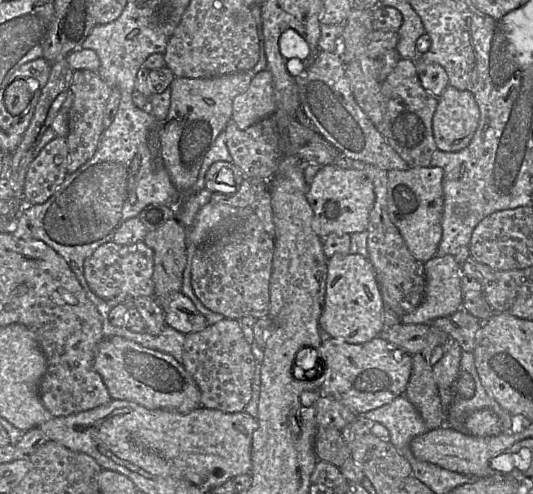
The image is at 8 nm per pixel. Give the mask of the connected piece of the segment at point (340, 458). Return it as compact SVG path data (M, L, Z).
M317 426L314 452L318 460L327 461L338 468L351 458L341 432L332 427Z

